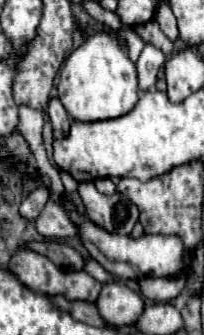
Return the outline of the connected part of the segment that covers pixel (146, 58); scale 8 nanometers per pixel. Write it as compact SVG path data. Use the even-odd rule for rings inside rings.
M145 44L139 60L137 60L137 74L139 74L139 90L149 90L155 86L157 82L157 74L161 70L161 66L165 64L165 56L159 48L155 48L153 44Z

